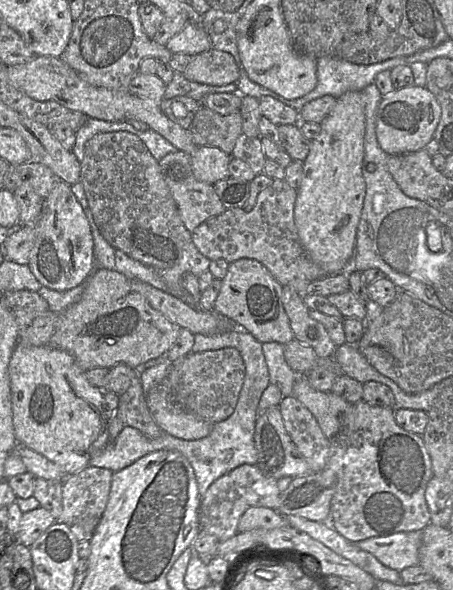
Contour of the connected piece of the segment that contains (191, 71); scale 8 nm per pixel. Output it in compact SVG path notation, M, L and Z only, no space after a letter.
M213 48L192 55L191 61L182 73L190 81L212 86L236 83L240 76L233 56Z

